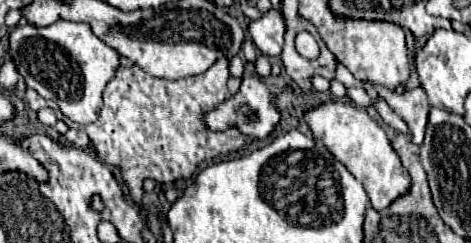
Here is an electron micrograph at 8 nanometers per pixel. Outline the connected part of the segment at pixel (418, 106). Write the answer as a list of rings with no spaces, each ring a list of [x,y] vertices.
[[[372,83],[372,87],[376,89],[378,97],[384,99],[408,123],[412,143],[422,145],[424,129],[426,129],[428,113],[430,113],[430,105],[428,105],[424,89],[416,87],[416,89],[408,89],[404,93],[396,93],[396,91],[392,91],[384,85],[376,85],[376,83]]]

